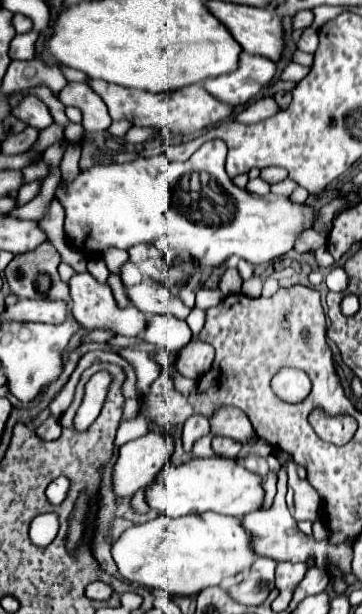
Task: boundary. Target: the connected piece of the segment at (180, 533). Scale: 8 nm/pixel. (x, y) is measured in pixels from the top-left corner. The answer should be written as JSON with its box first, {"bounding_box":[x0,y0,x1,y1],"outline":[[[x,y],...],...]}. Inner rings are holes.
{"bounding_box":[111,511,255,595],"outline":[[[213,511],[177,519],[159,515],[157,519],[133,525],[111,543],[111,557],[127,581],[163,589],[171,595],[199,593],[217,585],[221,577],[233,577],[239,571],[249,571],[255,561],[249,535],[241,527],[239,519]]]}

